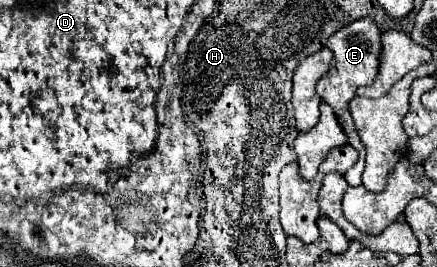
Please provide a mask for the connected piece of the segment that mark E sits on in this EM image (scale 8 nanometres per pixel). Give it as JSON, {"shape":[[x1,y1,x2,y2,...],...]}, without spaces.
{"shape":[[360,18,360,20,354,20,350,22,348,26,340,28,338,32,334,32,334,36,330,36,328,40,328,48,334,52,334,60,332,60,332,66,330,66,330,72,326,76,320,78,320,82,316,84,316,92,318,96,322,96,322,100,326,104,330,104,334,108,334,114,338,118,338,122,342,124,344,132,348,134,348,142,350,146,354,146,360,154,358,162,344,174,346,182,350,186,360,186,362,184,362,172,364,172,364,144,354,128,354,122,352,122,352,116,350,116,350,110,348,110,348,102,354,98,354,92,356,88,360,86,370,86,370,82,374,82,376,74,378,74,378,58,382,54,382,44,380,44,380,30,376,26,374,20,370,18]]}

